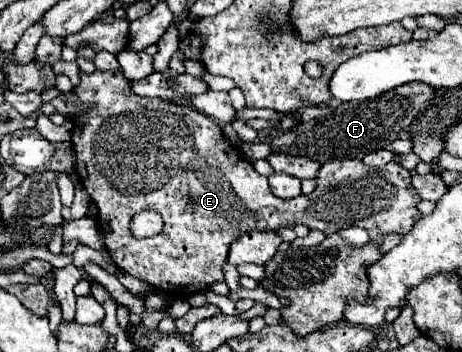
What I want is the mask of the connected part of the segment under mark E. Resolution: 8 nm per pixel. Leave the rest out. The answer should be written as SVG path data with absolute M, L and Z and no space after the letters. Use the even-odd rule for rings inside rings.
M80 72L80 84L74 88L74 94L90 108L84 118L74 120L72 144L76 152L76 172L84 190L100 210L98 220L104 224L108 254L120 270L150 284L152 288L178 298L206 290L214 282L222 282L222 268L226 264L230 244L244 232L276 232L280 228L306 224L310 230L320 230L330 236L340 228L362 226L368 230L370 240L380 244L384 234L406 234L420 220L420 212L416 208L420 198L410 184L410 172L396 162L388 162L382 168L370 168L352 158L324 162L316 178L316 190L312 194L300 194L296 198L284 200L270 192L266 176L260 176L246 158L238 158L242 152L234 150L234 146L224 138L216 120L200 114L198 110L192 110L190 106L160 98L140 98L128 90L128 84L130 82L124 80L120 72ZM140 210L158 212L164 220L162 232L152 238L134 238L130 220Z

